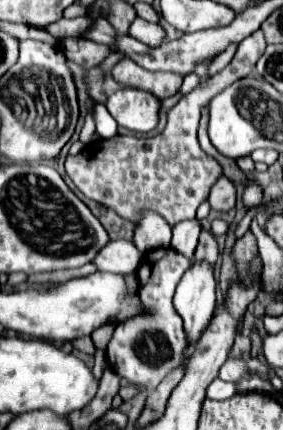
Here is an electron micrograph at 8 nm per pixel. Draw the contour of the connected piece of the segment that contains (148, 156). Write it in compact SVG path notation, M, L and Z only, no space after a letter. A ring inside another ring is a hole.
M261 30L247 36L233 60L219 74L211 76L207 82L199 84L191 94L181 98L177 106L169 110L165 130L155 138L135 138L135 136L115 136L109 140L95 140L83 148L77 156L67 156L65 170L73 184L91 200L115 210L119 216L137 222L141 210L157 210L171 226L195 218L195 210L209 196L211 186L223 174L221 164L205 154L197 142L197 128L201 108L221 92L225 86L253 74L253 68L267 42Z

